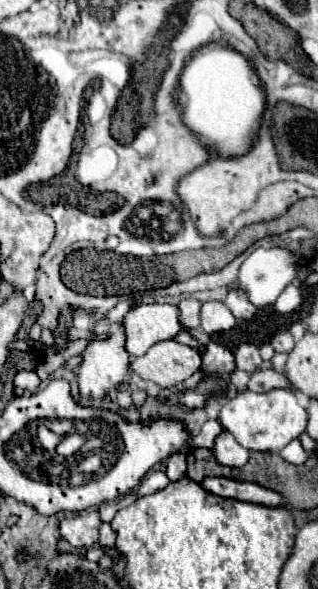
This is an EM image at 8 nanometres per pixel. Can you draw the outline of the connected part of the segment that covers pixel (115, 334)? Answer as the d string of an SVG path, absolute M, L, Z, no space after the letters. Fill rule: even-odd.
M118 323L118 327L114 331L110 331L106 339L92 337L88 341L86 349L82 351L82 363L78 369L78 393L80 393L80 397L102 399L110 391L128 383L128 379L132 377L132 371L130 371L130 353L126 351L124 343L126 343L126 335L124 335L122 323Z

